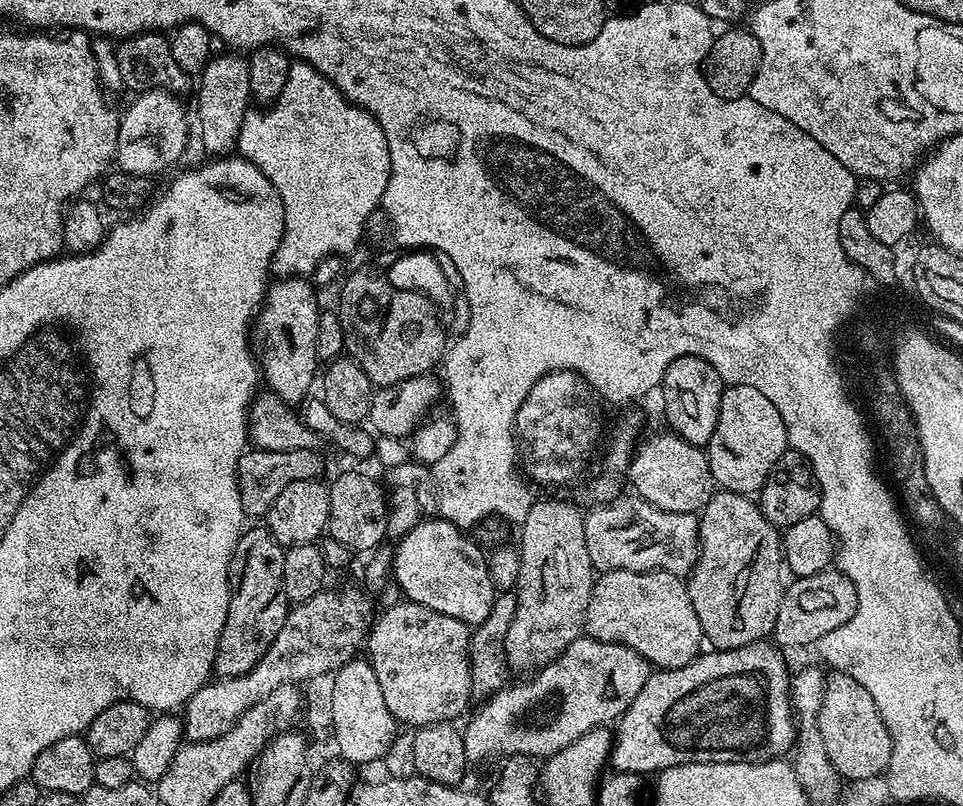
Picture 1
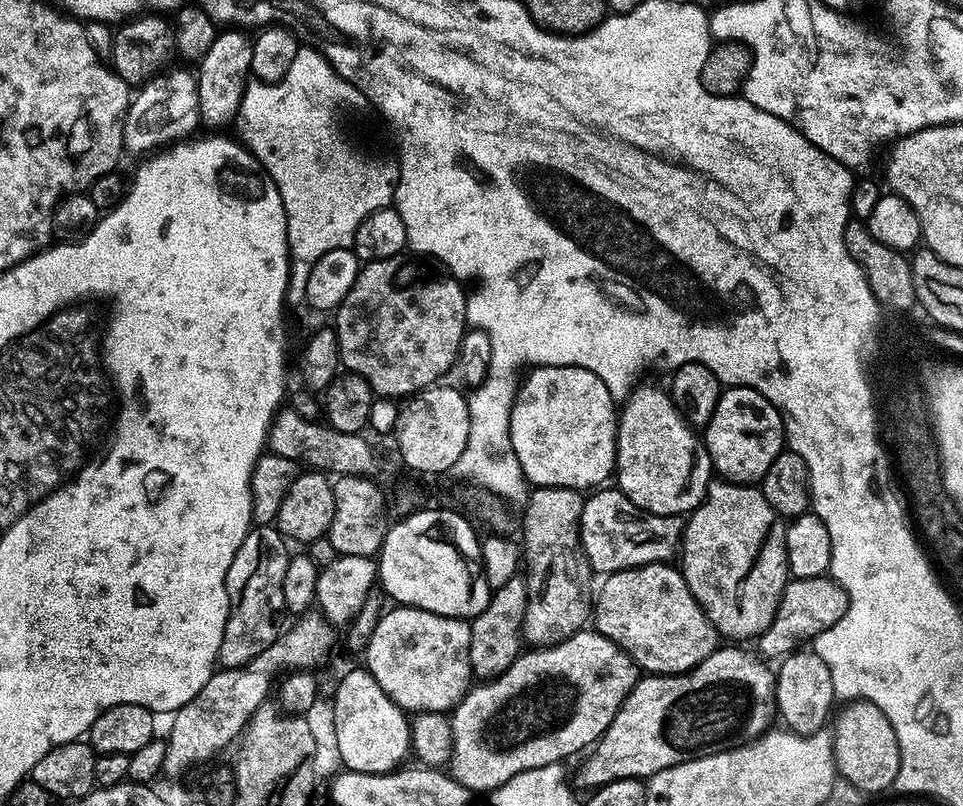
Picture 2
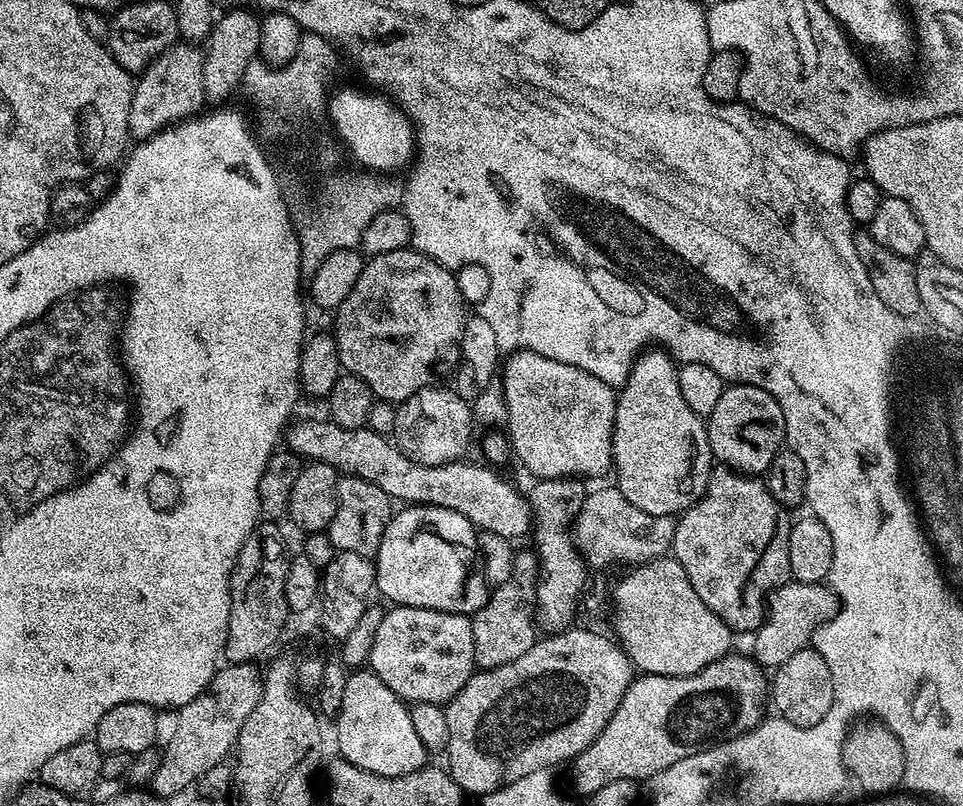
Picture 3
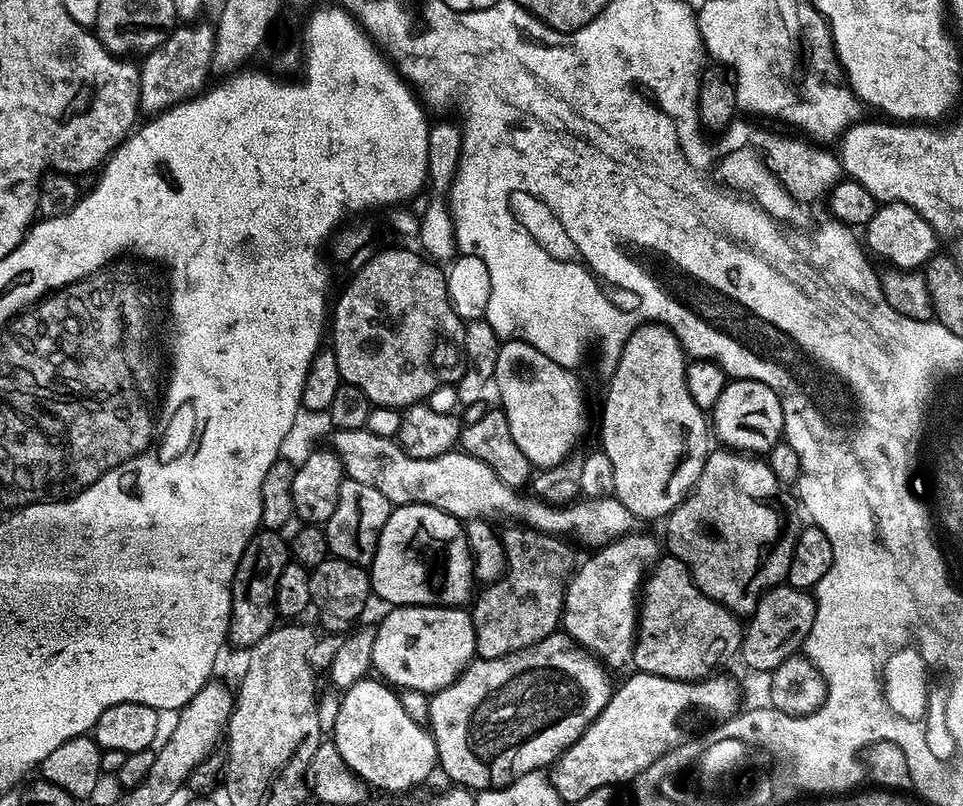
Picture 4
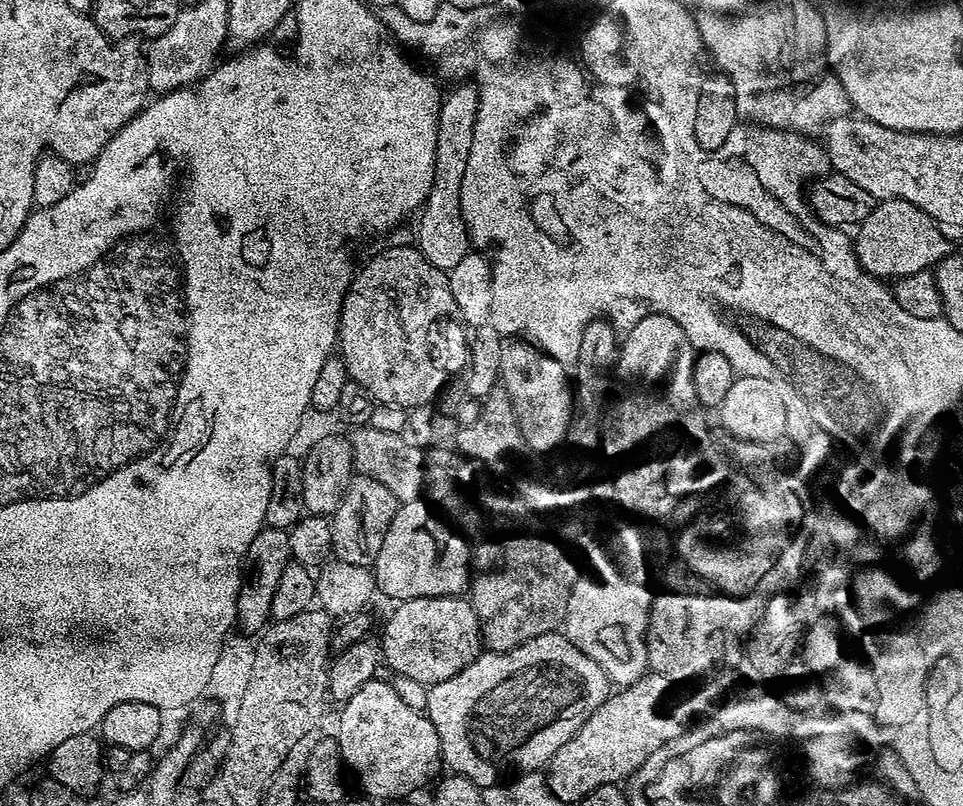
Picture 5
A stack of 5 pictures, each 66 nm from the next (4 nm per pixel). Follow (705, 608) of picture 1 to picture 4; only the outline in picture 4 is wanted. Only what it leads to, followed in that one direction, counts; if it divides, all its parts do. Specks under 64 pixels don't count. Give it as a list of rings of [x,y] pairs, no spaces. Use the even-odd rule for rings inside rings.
[[[716,454],[709,455],[706,466],[700,475],[700,481],[696,487],[684,497],[673,512],[668,513],[666,523],[668,523],[668,548],[671,555],[677,556],[682,563],[688,567],[688,572],[692,575],[692,581],[702,590],[702,594],[709,596],[714,602],[718,602],[729,612],[740,618],[751,616],[756,606],[746,606],[746,594],[750,582],[764,570],[768,558],[774,554],[776,542],[780,534],[784,536],[786,532],[786,522],[790,516],[798,516],[797,509],[792,506],[772,508],[776,494],[781,489],[781,485],[774,478],[774,474],[769,470],[767,463],[755,464],[755,459],[745,458],[740,454],[728,454],[724,464],[728,468],[720,469],[720,460]]]

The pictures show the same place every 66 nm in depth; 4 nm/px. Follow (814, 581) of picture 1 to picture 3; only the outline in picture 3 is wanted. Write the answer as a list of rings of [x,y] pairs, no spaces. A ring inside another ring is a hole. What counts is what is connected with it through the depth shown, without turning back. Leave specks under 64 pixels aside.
[[[789,579],[768,598],[764,621],[751,633],[750,655],[757,664],[768,670],[779,668],[790,654],[809,647],[814,633],[824,627],[838,611],[838,597],[827,583],[811,584]]]

